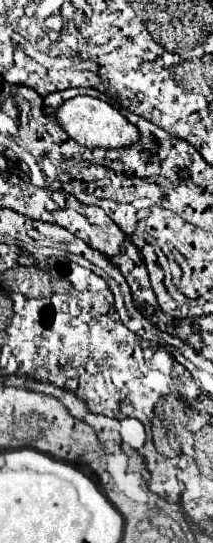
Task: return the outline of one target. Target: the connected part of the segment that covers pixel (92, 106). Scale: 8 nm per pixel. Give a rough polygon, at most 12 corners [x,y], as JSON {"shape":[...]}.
{"shape":[[73,97],[57,109],[77,143],[131,147],[141,139],[111,103]]}

